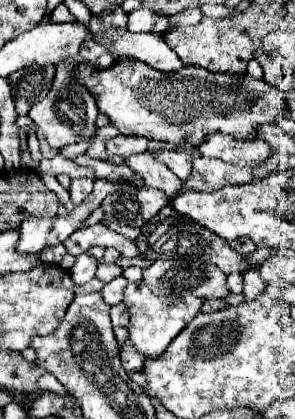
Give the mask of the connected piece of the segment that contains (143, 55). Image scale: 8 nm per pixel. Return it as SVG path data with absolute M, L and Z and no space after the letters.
M113 27L113 31L105 33L105 39L111 43L117 55L145 61L153 69L169 73L169 71L177 71L183 67L177 53L167 47L165 33L131 33L129 29L117 31Z

